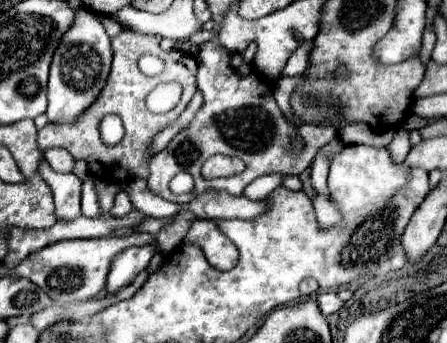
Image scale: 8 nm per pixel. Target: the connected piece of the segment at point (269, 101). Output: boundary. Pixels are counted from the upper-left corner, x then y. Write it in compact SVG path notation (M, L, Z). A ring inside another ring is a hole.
M214 41L202 43L200 91L204 93L204 105L194 117L194 121L190 123L190 127L178 133L164 151L152 157L148 189L172 203L188 203L210 189L230 191L234 197L238 197L242 195L244 187L252 183L256 177L262 177L268 173L300 175L304 169L308 169L318 149L328 145L332 139L336 139L338 129L332 125L294 127L278 109L274 99L274 89L266 85L272 85L272 81L264 79L264 75L258 73L254 65L242 57L242 53L232 53ZM296 137L304 141L304 147L300 153L294 153ZM216 153L240 157L246 163L246 171L226 179L210 179L210 181L202 179L200 169L204 161ZM180 171L188 171L194 177L194 191L188 195L174 195L168 189L170 179Z

